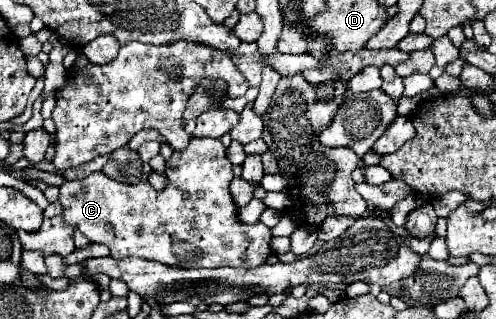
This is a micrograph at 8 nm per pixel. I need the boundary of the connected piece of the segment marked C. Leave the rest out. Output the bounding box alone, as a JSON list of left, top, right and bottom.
[60,138,272,268]

